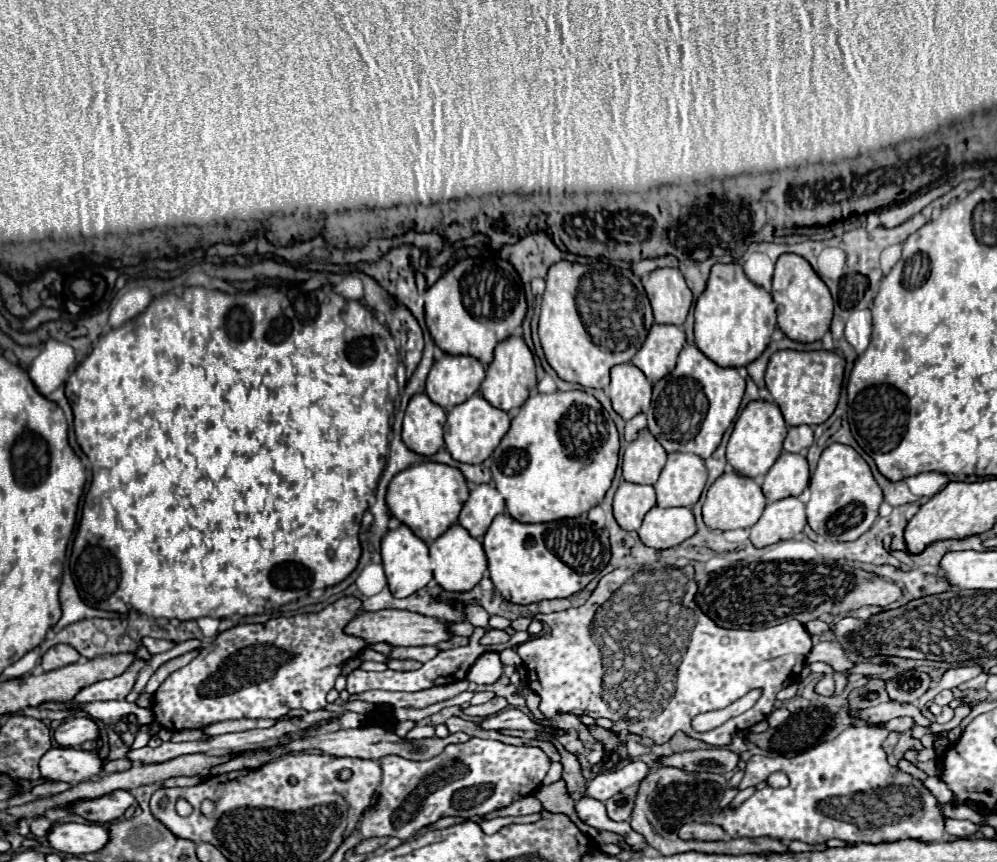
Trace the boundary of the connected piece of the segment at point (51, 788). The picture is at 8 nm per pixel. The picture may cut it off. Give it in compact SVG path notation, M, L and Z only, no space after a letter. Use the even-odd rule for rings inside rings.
M44 781L40 785L36 785L32 789L32 795L36 797L48 797L48 795L56 795L56 793L62 793L70 787L70 783L50 783L50 781Z

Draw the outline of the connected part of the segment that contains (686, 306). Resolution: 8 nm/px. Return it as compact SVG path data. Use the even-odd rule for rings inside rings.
M656 269L644 281L646 295L654 309L654 321L658 325L684 325L692 307L692 291L688 289L678 269Z

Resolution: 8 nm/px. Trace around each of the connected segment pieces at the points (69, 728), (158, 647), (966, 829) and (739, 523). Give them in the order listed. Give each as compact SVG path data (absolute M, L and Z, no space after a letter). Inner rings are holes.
M76 717L64 721L54 731L54 741L60 747L80 747L84 741L96 741L100 737L100 729L92 717Z
M144 637L144 639L142 639L142 643L144 643L144 647L146 647L152 655L156 655L156 653L164 653L164 651L168 651L168 649L172 649L172 647L174 647L174 643L172 643L172 641L152 639L152 637Z
M950 819L946 821L946 831L954 837L970 837L978 831L978 827L972 821L958 821L958 819Z
M734 471L732 473L724 473L720 475L714 485L708 489L704 507L702 507L702 515L704 515L704 523L710 529L718 529L718 531L732 531L732 529L748 529L752 527L764 513L768 501L762 495L760 485L750 479L750 477L740 477Z

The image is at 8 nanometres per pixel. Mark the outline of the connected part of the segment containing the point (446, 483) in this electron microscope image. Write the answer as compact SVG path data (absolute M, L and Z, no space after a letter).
M420 463L400 471L388 485L386 505L390 513L404 525L412 529L412 533L422 539L424 543L438 539L444 535L460 515L462 505L468 499L468 485L462 473L454 467L440 465L440 463Z

